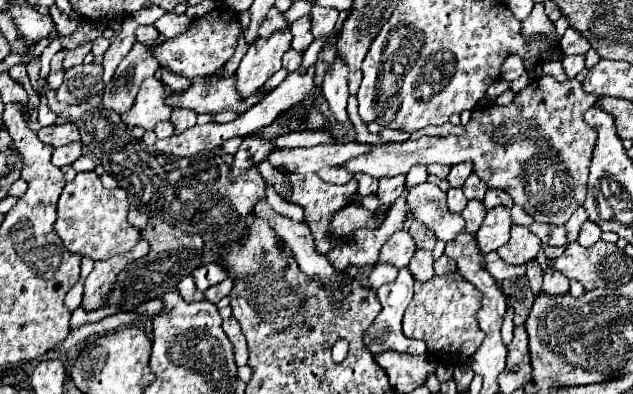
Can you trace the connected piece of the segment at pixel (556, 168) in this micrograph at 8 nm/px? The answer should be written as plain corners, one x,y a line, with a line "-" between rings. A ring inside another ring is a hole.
544,75
534,79
526,89
516,93
516,99
508,107
500,107
496,103
480,107
472,111
472,121
464,127
460,137
422,137
416,141
404,143
388,143
388,145
374,145
368,155
360,155
348,165
348,171
354,173
368,173
376,179
408,173
412,165
456,165
470,161
474,165
474,173
492,189
512,189
512,199
516,205
526,207
532,211
530,215
534,221
548,223
548,225
564,225
572,213
582,207
586,197
586,183
588,183
588,167
592,161
594,145
596,145
596,131
582,119
584,111
596,103
596,95
586,93
578,79
570,79
566,83
558,83
552,75

